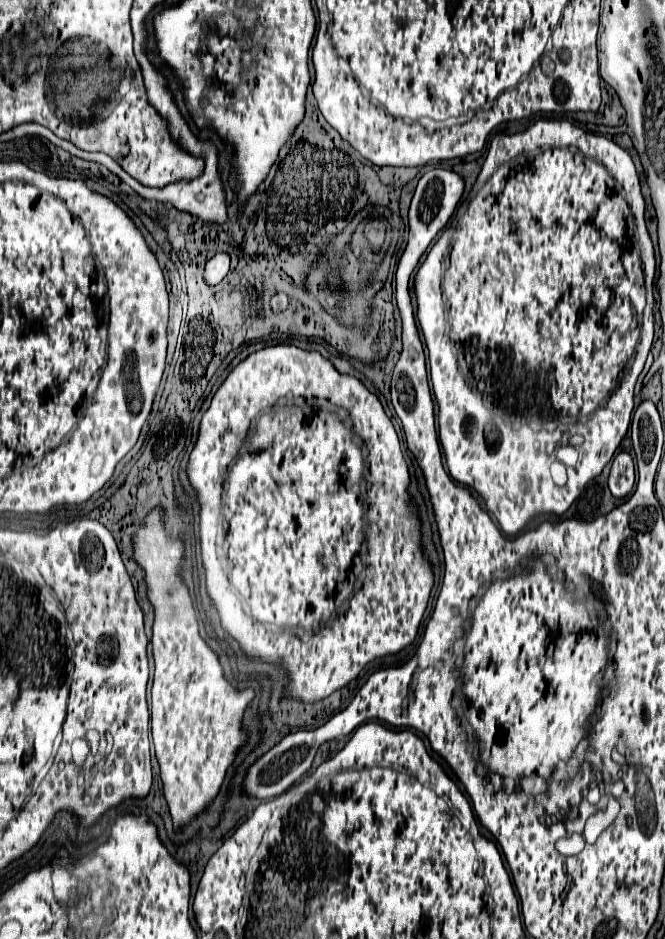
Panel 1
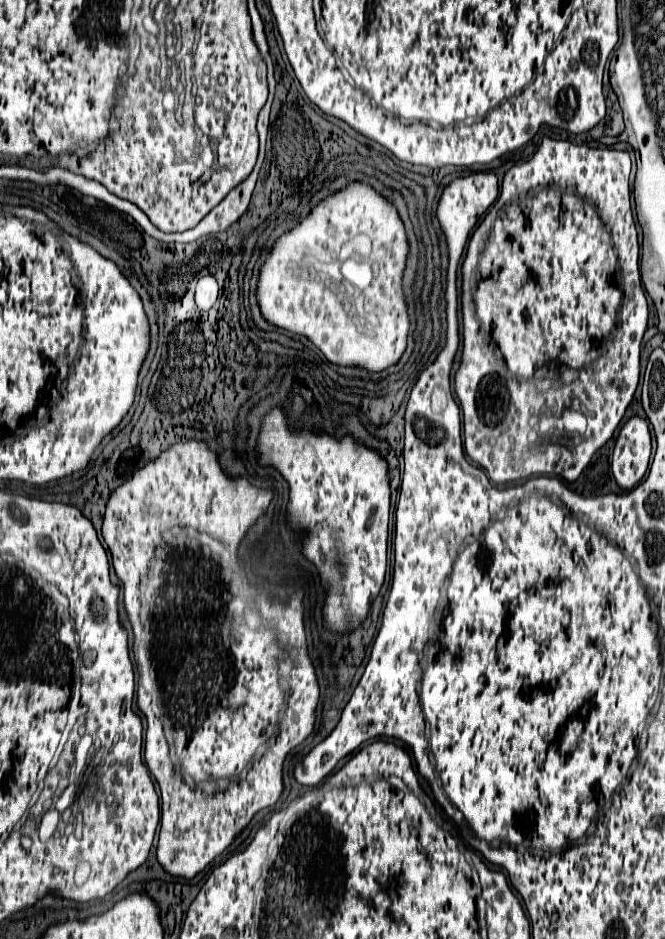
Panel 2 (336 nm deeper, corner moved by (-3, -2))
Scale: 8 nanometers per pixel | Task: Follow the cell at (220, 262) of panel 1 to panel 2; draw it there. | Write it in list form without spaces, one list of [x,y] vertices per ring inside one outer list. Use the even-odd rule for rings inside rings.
[[[211,275],[201,277],[199,283],[197,283],[197,289],[195,289],[195,303],[197,303],[197,307],[201,311],[209,311],[215,305],[217,295],[219,295],[217,281]]]

